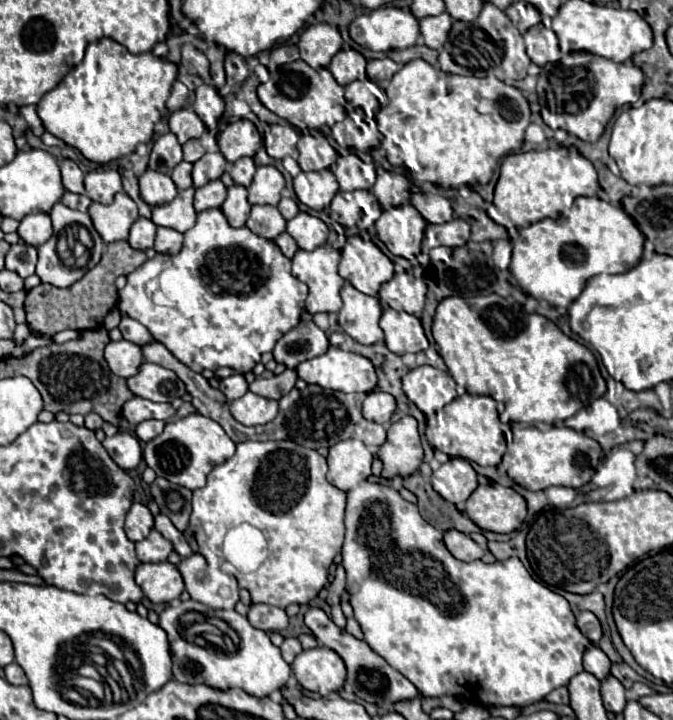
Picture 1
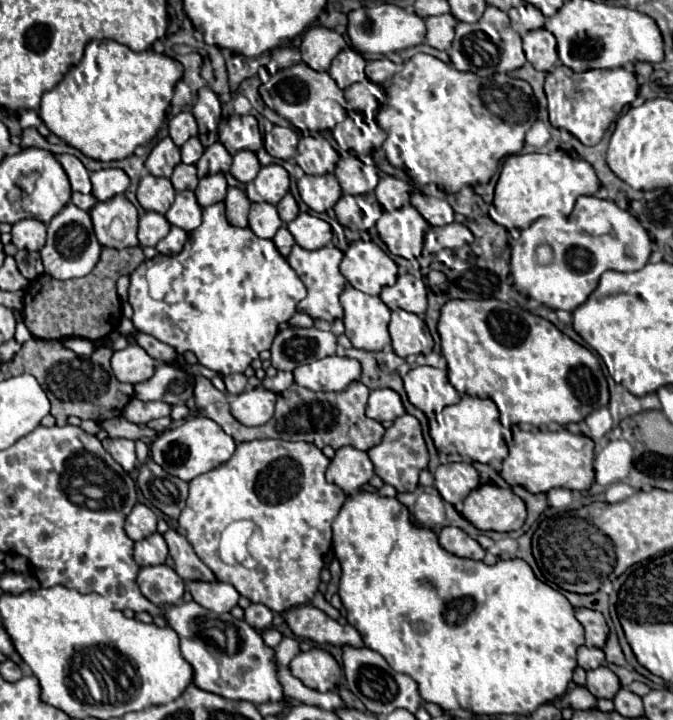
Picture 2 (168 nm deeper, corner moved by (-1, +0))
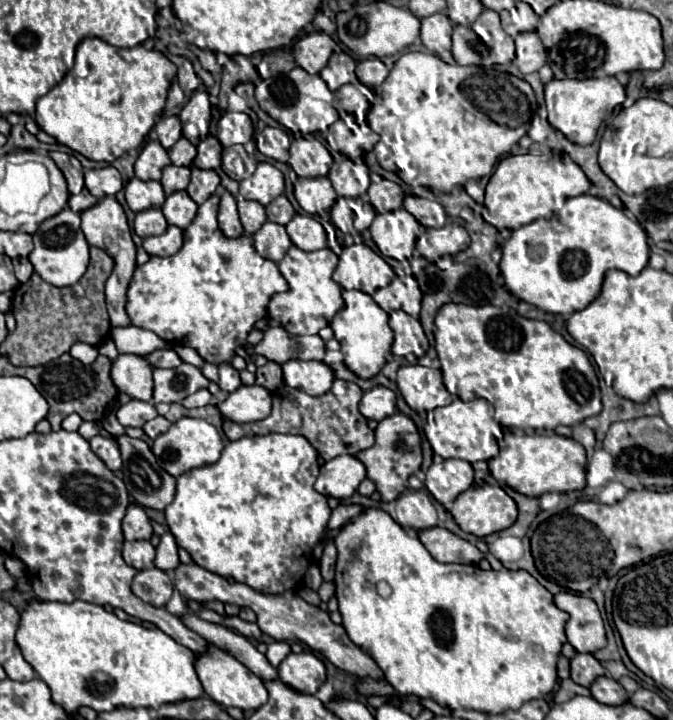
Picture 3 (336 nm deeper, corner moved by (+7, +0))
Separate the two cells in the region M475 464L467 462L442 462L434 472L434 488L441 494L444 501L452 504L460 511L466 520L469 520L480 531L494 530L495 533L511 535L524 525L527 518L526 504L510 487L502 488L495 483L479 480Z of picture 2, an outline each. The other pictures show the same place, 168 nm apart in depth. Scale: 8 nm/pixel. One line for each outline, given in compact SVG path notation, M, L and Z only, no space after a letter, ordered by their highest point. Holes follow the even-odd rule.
M442 462L434 472L434 488L441 494L444 501L462 511L464 500L482 482L475 470L475 464L467 462Z
M481 482L464 500L460 513L480 531L511 535L524 525L527 518L526 504L510 487Z

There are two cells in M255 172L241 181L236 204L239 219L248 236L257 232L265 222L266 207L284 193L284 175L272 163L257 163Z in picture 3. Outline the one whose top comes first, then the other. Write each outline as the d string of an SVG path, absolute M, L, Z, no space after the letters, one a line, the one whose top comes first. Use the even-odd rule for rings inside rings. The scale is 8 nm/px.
M257 163L255 172L241 181L241 196L267 207L284 193L284 175L272 163Z
M239 194L235 197L239 219L243 225L244 233L248 236L253 235L265 222L268 222L266 207L263 207L259 202L246 200L244 196Z

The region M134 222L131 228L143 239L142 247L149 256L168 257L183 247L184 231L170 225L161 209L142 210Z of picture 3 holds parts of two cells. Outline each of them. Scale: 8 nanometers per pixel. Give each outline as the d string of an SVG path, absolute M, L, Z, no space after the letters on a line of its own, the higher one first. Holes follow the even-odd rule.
M149 208L136 213L134 222L131 228L142 239L163 234L170 225L163 215L163 211L158 208Z
M169 225L163 234L144 238L142 247L149 256L168 257L176 254L183 244L184 231L177 226Z

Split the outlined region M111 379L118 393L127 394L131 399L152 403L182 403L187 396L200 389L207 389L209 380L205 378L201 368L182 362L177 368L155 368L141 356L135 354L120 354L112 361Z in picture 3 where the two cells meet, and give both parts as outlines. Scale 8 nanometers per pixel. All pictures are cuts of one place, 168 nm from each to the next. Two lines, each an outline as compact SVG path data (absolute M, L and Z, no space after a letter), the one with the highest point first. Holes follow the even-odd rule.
M120 354L116 360L112 361L111 379L115 383L118 393L127 394L131 399L152 402L154 389L153 370L151 364L141 356Z
M182 362L177 368L155 368L152 403L182 403L187 396L207 389L209 380L201 368Z

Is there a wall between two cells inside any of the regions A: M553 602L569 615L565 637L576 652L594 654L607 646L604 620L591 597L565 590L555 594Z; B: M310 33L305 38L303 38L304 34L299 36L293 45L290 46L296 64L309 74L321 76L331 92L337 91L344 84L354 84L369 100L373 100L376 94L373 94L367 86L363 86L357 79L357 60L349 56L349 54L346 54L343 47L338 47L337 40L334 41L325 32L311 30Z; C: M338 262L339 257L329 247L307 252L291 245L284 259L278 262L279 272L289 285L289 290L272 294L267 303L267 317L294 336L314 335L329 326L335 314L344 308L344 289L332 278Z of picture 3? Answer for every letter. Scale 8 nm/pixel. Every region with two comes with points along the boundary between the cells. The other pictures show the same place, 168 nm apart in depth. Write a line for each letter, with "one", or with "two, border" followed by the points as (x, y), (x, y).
A: one
B: two, border (338, 47), (331, 53), (318, 74)
C: one

